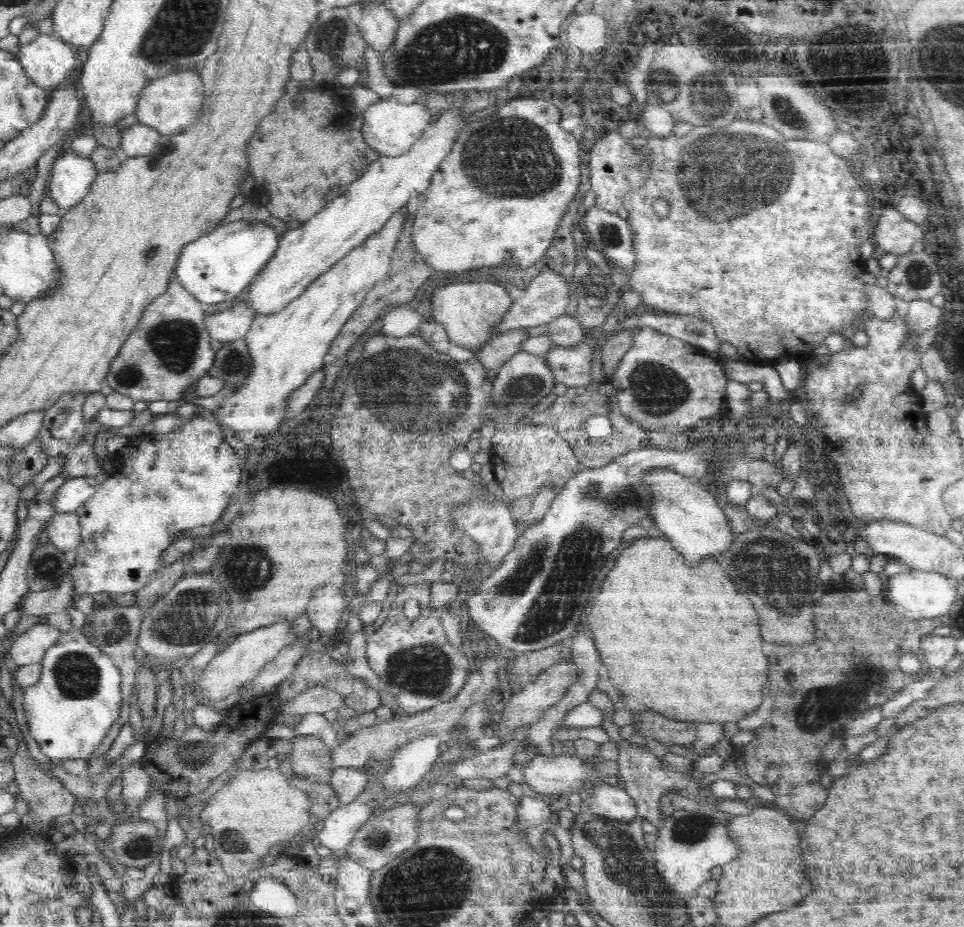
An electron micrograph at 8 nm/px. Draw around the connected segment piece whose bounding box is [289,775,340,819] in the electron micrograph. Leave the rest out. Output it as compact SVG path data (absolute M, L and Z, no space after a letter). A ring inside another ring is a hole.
M293 775L289 782L292 787L303 791L310 797L310 813L319 819L326 818L336 807L340 806L338 797L327 782L306 781L298 775Z

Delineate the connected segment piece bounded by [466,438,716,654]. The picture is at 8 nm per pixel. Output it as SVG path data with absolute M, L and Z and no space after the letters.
M704 440L700 442L698 446L692 446L692 450L688 452L683 452L683 449L677 449L675 447L666 448L666 450L658 450L659 447L654 448L642 448L640 450L634 449L633 451L624 453L618 458L609 462L606 466L591 469L584 468L578 471L572 478L568 479L568 482L564 484L562 492L556 494L550 509L544 518L540 522L534 522L534 526L528 526L528 530L525 530L521 536L518 538L514 549L504 558L504 561L488 576L488 578L482 578L482 580L477 583L477 588L475 594L470 596L466 601L466 606L468 606L468 616L472 618L475 622L475 628L481 633L483 639L491 641L495 646L495 649L505 648L506 650L514 651L518 653L534 653L540 650L545 650L557 645L560 641L573 636L576 634L576 626L580 622L580 616L582 612L590 604L592 597L590 596L591 584L593 583L594 576L600 572L600 568L604 566L606 562L606 556L610 556L612 550L616 550L620 547L620 542L623 540L623 532L630 527L638 525L638 522L650 514L650 506L652 506L652 493L648 489L648 484L643 484L643 476L650 469L670 469L676 471L680 475L690 477L692 479L699 480L704 479L704 477L710 472L710 464L714 462L714 456L716 456L715 450L712 448L712 440Z

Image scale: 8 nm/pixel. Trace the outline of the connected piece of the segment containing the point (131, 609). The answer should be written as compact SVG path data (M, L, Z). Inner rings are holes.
M111 601L110 603L102 603L101 605L94 606L93 610L89 614L85 614L85 624L82 630L79 630L92 645L97 646L104 654L107 654L115 662L117 667L121 670L123 675L123 681L120 682L120 695L122 696L122 704L120 707L120 718L112 724L111 731L108 732L108 736L102 740L102 744L94 750L94 754L90 758L86 758L87 763L91 758L103 756L108 752L110 746L116 739L119 733L119 729L124 723L129 720L130 703L132 688L135 687L135 676L138 672L138 664L134 660L134 652L138 645L138 638L140 634L140 628L142 628L142 609L135 603L132 606L123 606L122 603L116 603ZM100 750L100 754L96 756L96 752Z

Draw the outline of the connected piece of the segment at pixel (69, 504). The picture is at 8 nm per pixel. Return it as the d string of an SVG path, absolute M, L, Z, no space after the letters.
M92 476L66 479L60 490L56 491L54 500L56 513L75 512L94 496L97 486L96 479Z

